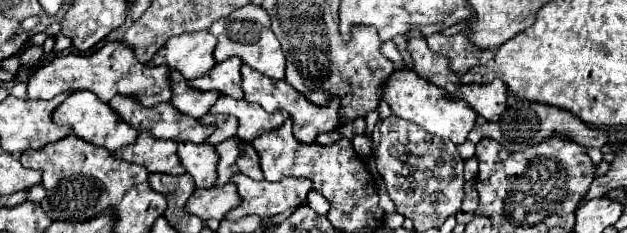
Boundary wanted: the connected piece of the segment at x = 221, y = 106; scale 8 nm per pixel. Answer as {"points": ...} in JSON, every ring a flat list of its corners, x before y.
{"points":[[220,95,218,101,210,107,212,115,234,115,238,119,238,131,236,137,244,141,254,141,262,131,270,131,270,127,280,127,284,119,288,117,286,111,276,111,276,113,266,113,258,103,248,103,248,101,238,101,228,95]]}

